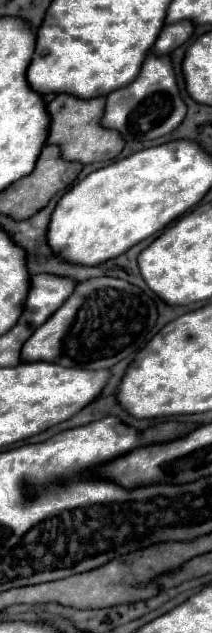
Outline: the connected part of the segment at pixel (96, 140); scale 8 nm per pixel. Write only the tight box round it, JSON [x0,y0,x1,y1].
[45,94,125,164]

